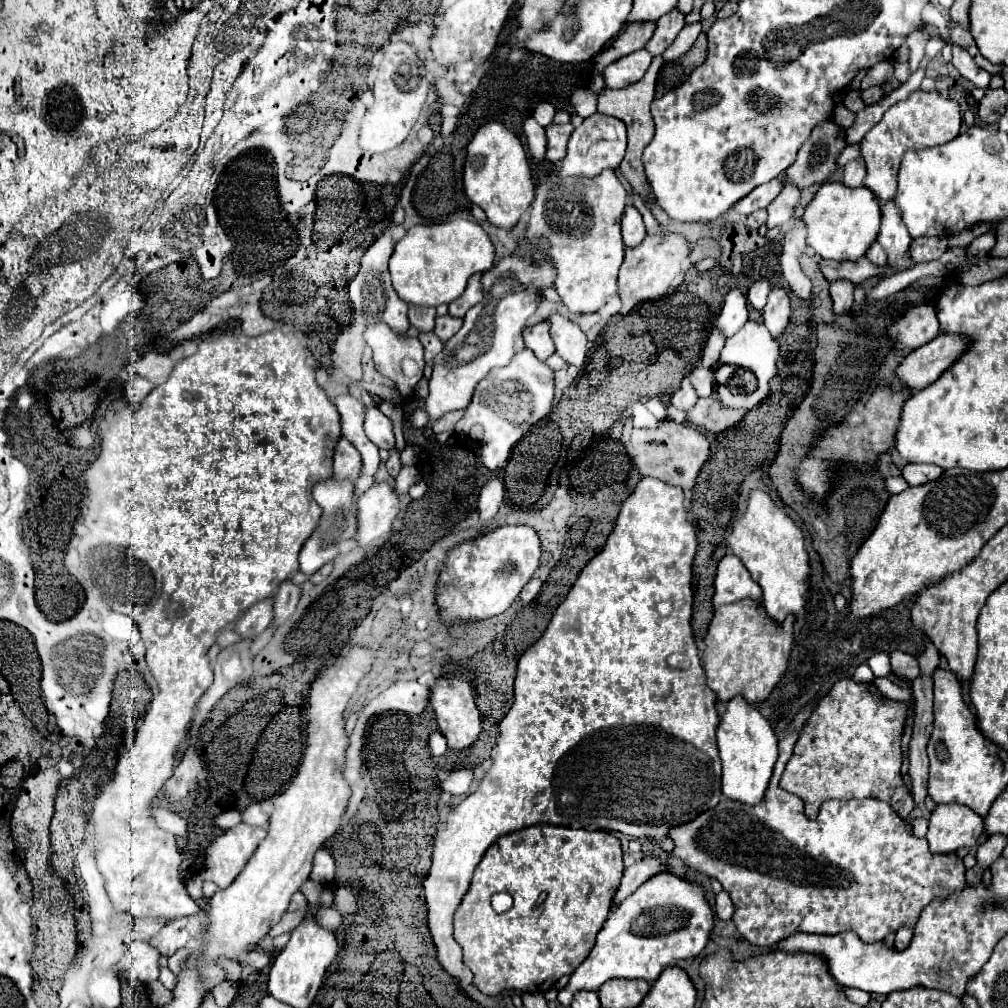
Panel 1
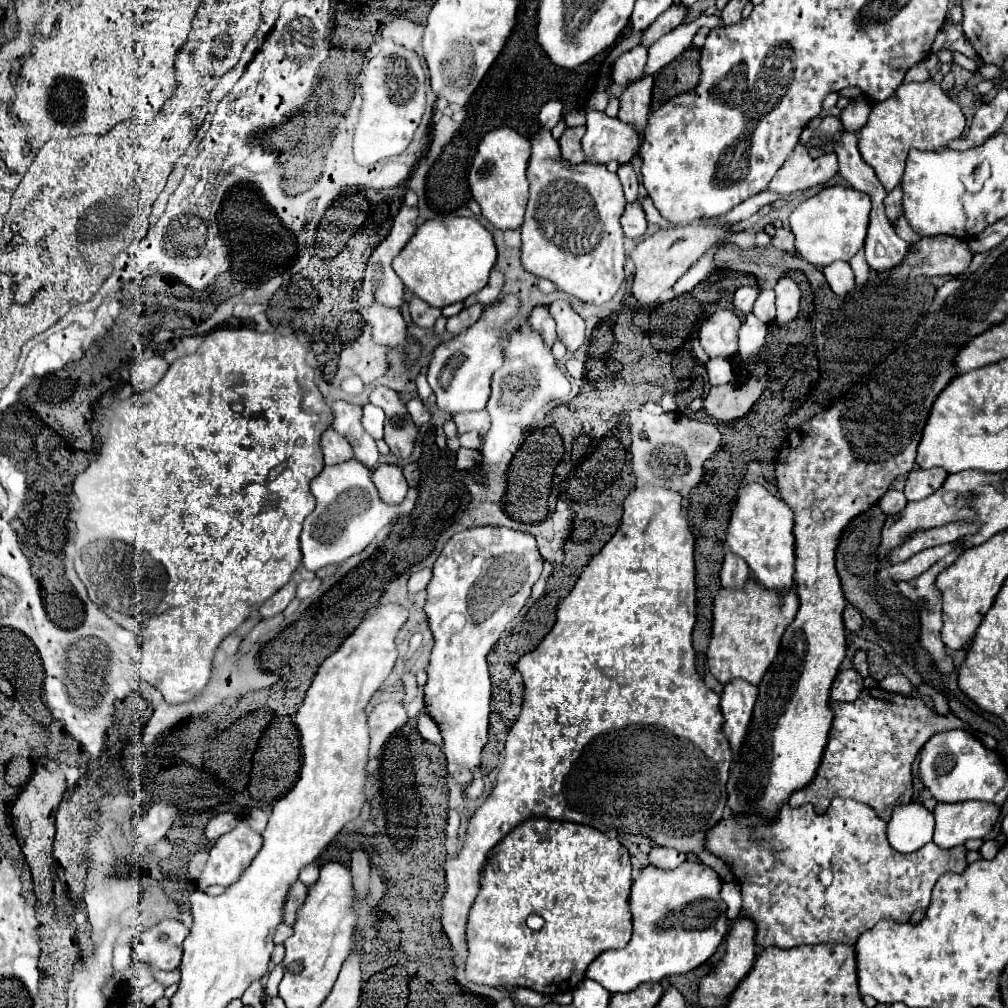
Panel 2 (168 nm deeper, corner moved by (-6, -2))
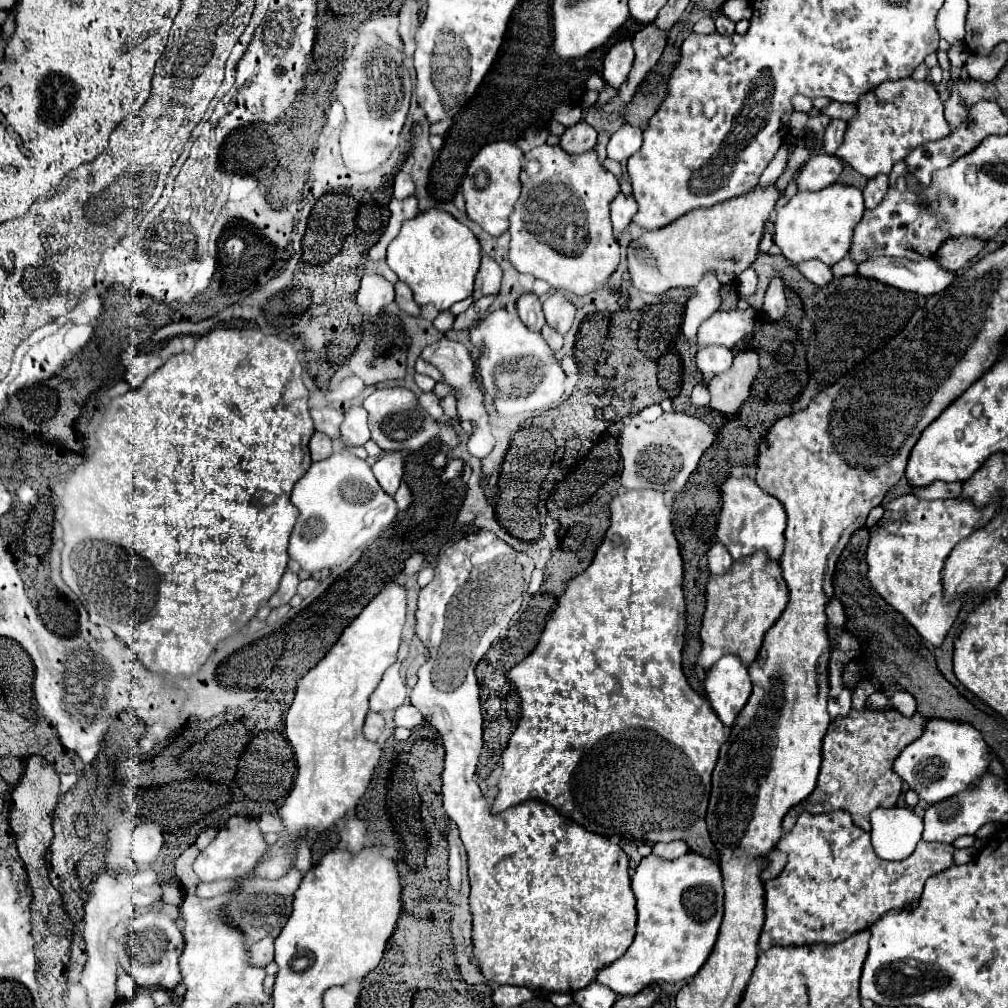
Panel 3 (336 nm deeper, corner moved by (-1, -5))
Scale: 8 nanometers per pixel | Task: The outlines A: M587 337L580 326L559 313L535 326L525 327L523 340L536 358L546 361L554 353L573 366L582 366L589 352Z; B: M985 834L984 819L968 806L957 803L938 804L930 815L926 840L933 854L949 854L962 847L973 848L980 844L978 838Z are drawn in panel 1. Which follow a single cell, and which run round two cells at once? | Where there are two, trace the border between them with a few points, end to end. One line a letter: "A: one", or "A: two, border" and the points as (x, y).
A: two, border (547, 320), (549, 323), (548, 333), (554, 344), (555, 352)
B: one

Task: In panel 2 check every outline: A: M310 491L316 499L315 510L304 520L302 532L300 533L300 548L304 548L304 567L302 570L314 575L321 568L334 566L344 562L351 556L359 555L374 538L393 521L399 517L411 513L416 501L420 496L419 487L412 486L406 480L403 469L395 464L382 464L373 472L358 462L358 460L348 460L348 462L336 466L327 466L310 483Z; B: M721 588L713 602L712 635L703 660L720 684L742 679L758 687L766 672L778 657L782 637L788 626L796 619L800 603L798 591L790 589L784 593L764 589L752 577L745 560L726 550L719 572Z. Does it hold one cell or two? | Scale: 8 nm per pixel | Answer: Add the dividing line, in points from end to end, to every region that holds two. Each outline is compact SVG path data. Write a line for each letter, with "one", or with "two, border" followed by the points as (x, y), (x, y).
A: two, border (372, 472), (370, 476), (378, 497), (387, 505), (400, 504), (409, 487)
B: two, border (751, 575), (740, 589), (734, 590), (721, 587)

